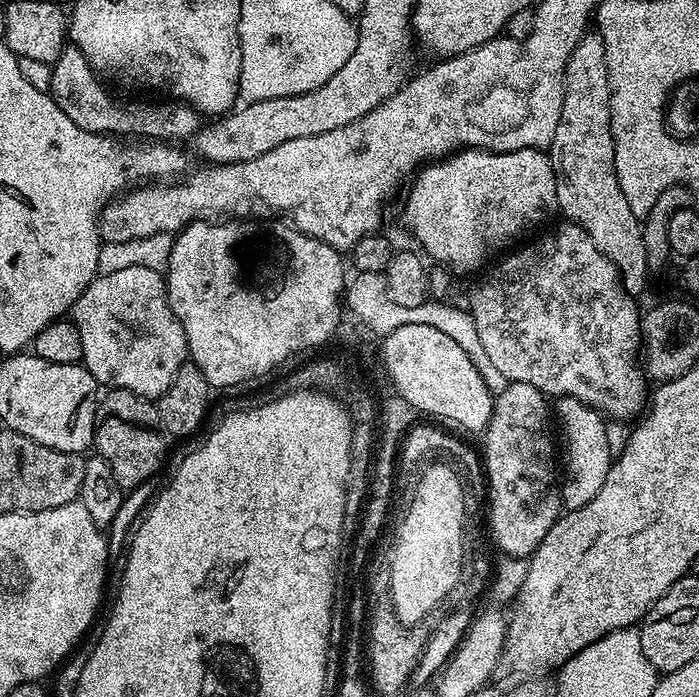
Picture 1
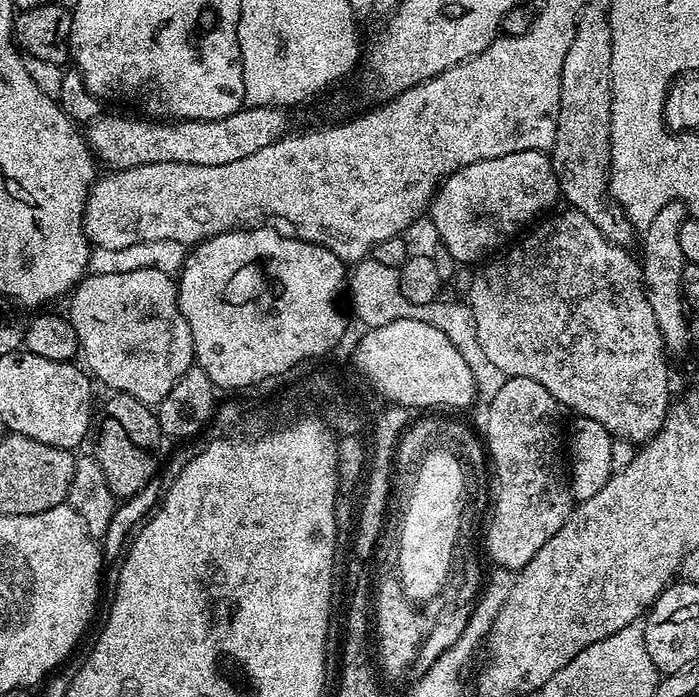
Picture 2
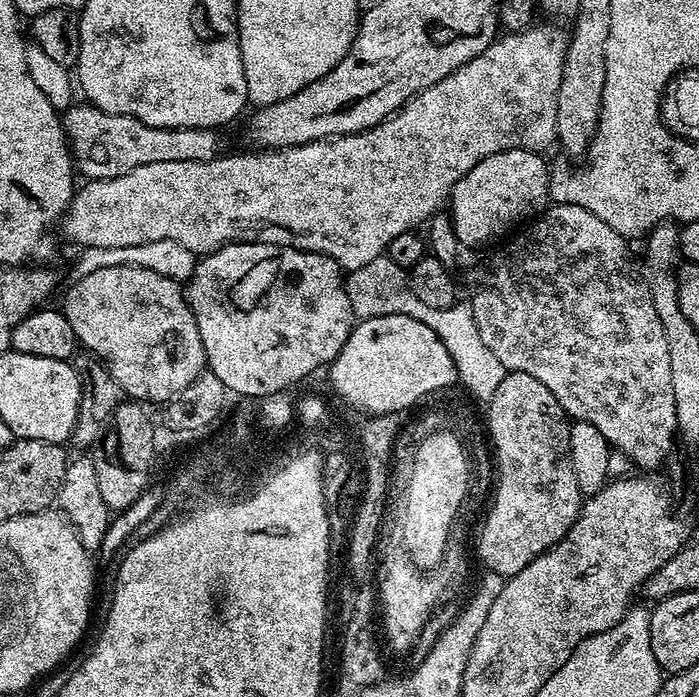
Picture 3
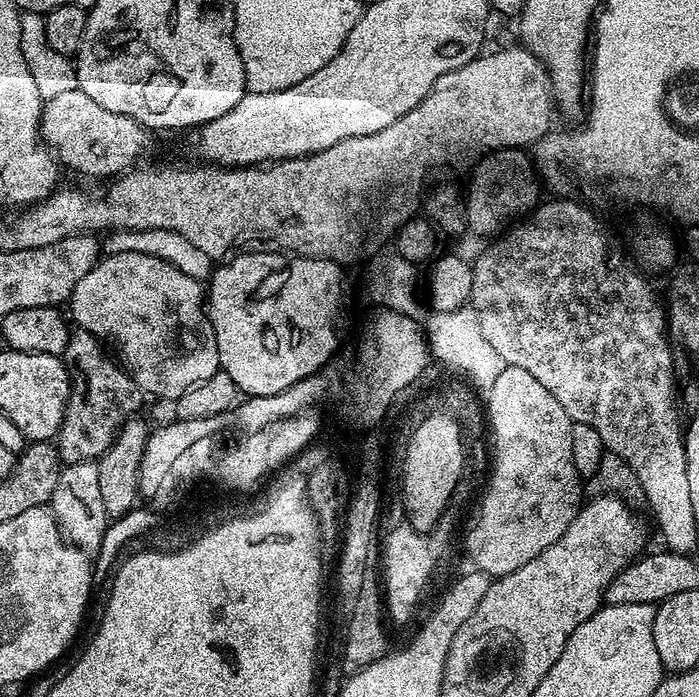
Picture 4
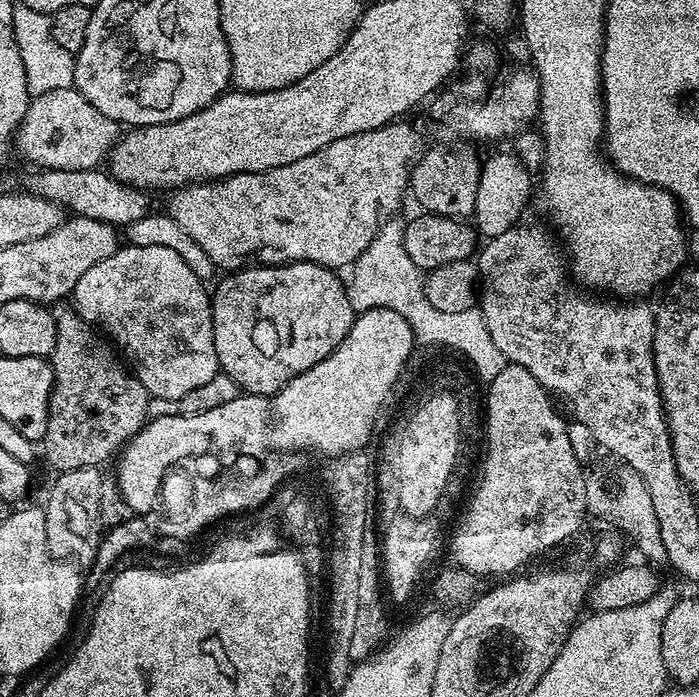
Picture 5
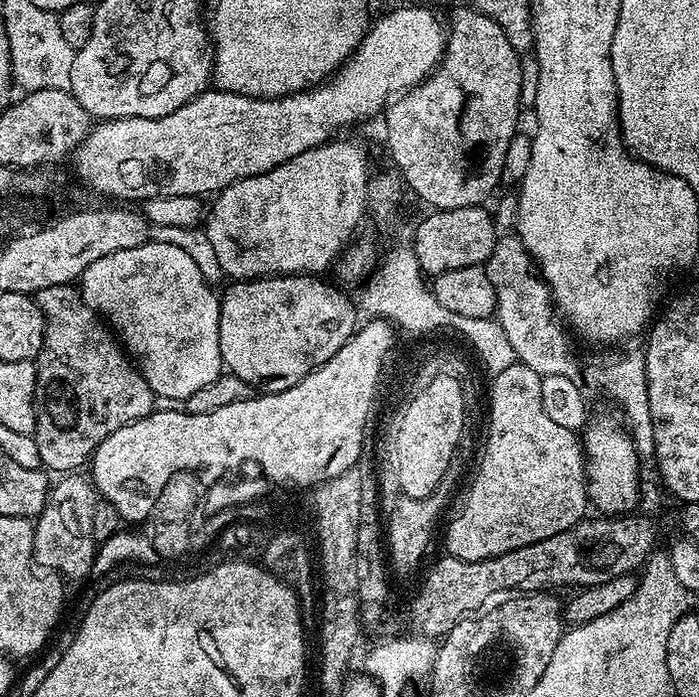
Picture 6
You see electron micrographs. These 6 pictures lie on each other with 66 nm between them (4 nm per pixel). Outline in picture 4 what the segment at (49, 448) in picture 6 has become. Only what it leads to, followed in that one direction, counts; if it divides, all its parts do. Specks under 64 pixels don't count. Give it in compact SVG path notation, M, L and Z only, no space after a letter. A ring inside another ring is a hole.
M76 330L69 335L68 345L62 357L68 369L70 387L62 426L54 437L54 443L56 452L64 464L77 464L87 460L99 461L100 455L116 440L116 434L120 431L121 426L139 413L136 411L139 410L140 399L142 399L140 387L134 383L131 376L117 364L113 357L112 361L100 348L103 348L101 341L96 337L83 330Z

